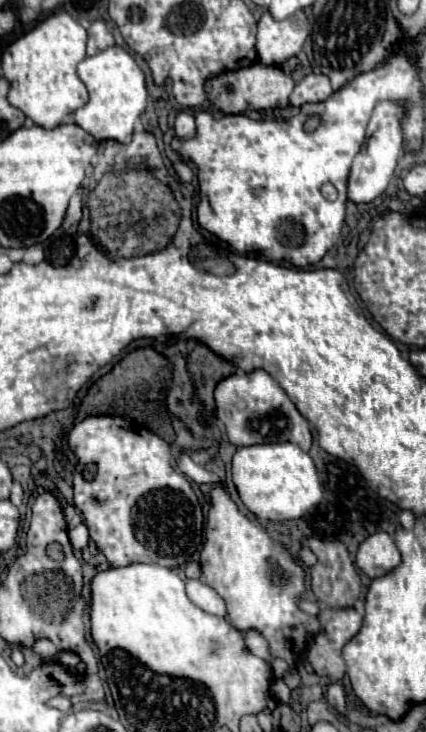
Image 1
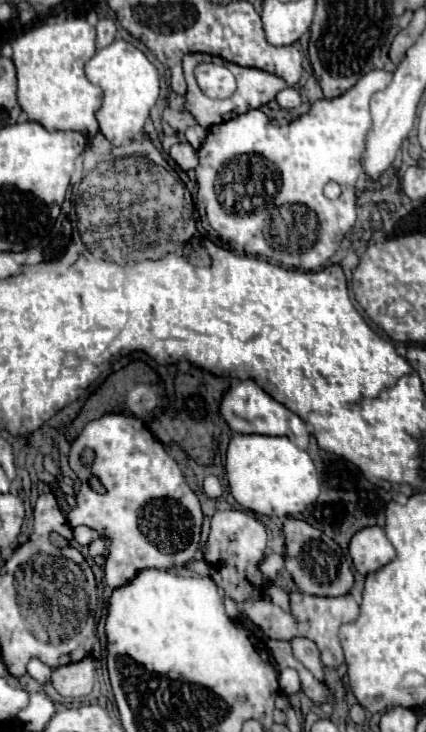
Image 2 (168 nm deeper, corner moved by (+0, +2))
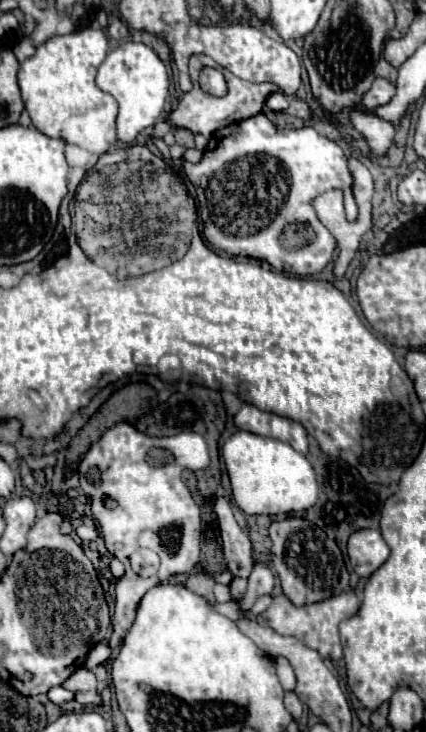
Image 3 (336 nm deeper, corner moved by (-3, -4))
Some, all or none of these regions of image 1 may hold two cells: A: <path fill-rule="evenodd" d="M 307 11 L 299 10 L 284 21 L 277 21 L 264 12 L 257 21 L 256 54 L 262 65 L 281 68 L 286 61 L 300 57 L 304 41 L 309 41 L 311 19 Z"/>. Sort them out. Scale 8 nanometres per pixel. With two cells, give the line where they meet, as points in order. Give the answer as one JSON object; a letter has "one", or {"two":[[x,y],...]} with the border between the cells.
{"A":"one"}

